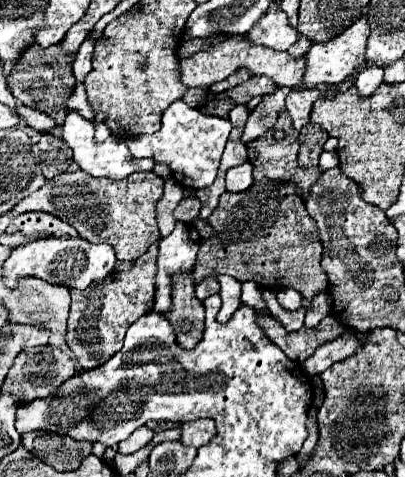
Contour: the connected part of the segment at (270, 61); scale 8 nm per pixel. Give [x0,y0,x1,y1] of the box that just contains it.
[178,35,304,87]

